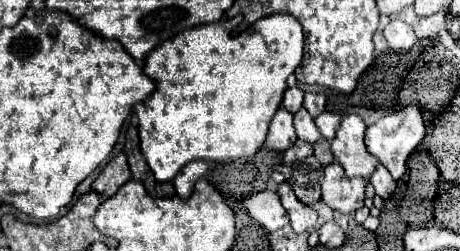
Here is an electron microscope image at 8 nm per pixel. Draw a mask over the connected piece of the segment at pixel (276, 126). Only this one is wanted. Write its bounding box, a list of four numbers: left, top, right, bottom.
[265,108,297,152]

